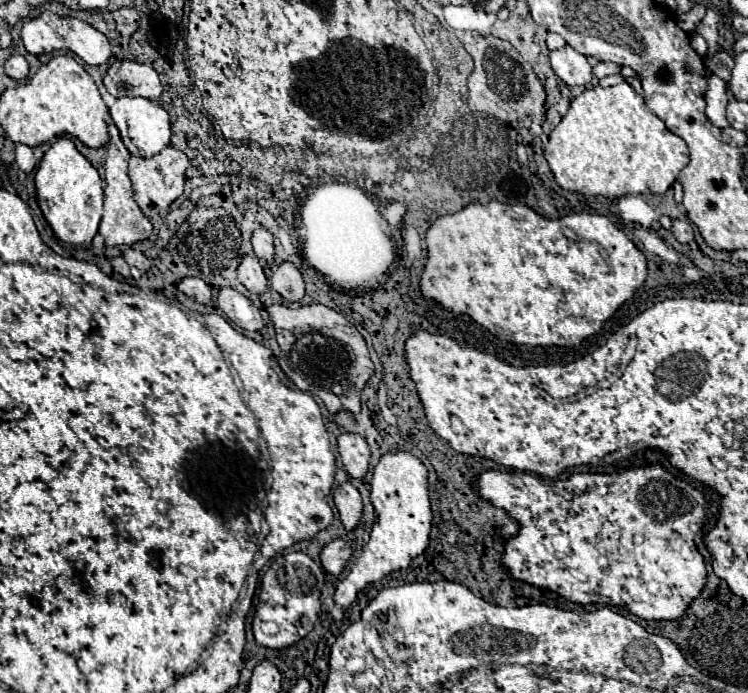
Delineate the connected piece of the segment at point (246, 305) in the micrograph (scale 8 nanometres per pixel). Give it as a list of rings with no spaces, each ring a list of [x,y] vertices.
[[[225,288],[219,292],[217,306],[225,312],[225,316],[233,324],[237,324],[243,330],[253,332],[253,330],[261,330],[265,326],[259,308],[253,306],[253,302],[249,298],[245,298],[243,294],[239,294],[233,288]]]

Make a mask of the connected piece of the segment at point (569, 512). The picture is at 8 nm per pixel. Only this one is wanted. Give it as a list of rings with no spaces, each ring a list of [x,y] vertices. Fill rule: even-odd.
[[[641,466],[641,468],[631,468],[631,470],[619,470],[619,472],[613,472],[613,474],[573,474],[567,480],[553,480],[553,482],[545,482],[545,480],[541,480],[541,476],[531,474],[531,472],[489,470],[489,472],[481,474],[473,482],[473,486],[475,486],[475,490],[479,492],[481,498],[485,498],[491,504],[503,508],[521,526],[519,534],[515,538],[507,540],[505,554],[503,554],[503,566],[517,580],[525,580],[527,584],[533,584],[533,586],[539,586],[539,588],[549,588],[549,590],[561,594],[563,598],[567,598],[575,604],[605,604],[605,606],[625,608],[625,610],[629,610],[631,614],[635,614],[643,620],[677,620],[679,616],[685,614],[691,600],[695,600],[705,586],[705,578],[707,578],[705,562],[703,562],[703,556],[695,548],[695,534],[705,522],[705,506],[707,506],[705,496],[691,482],[677,480],[673,474],[669,474],[661,466]],[[596,488],[601,490],[601,494],[607,494],[605,500],[601,498],[601,502],[597,502],[595,492],[593,492],[593,498],[591,498],[591,489],[595,490]]]

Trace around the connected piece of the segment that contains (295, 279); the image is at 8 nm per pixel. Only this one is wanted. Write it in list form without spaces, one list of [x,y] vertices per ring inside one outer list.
[[[283,262],[275,268],[271,276],[271,288],[277,290],[285,300],[291,300],[291,302],[299,302],[305,294],[303,276],[291,262]]]

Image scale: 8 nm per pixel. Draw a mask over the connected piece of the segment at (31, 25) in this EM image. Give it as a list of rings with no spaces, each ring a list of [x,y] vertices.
[[[43,12],[41,16],[31,18],[23,24],[21,38],[23,38],[23,44],[25,44],[29,54],[71,50],[73,54],[77,54],[83,62],[87,62],[91,66],[105,64],[111,58],[109,40],[99,30],[95,30],[91,24],[87,24],[83,20],[77,20],[77,18],[71,18],[71,16],[57,16],[53,12]]]

